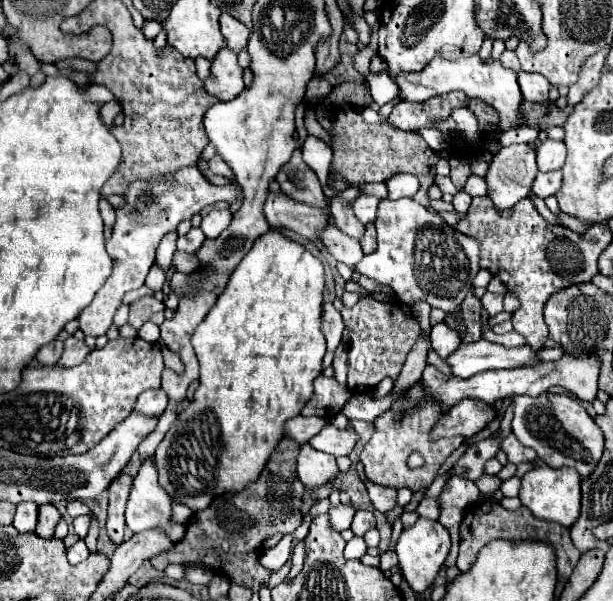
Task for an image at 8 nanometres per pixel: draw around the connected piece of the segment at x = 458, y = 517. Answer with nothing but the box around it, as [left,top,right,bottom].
[438,480,480,566]

